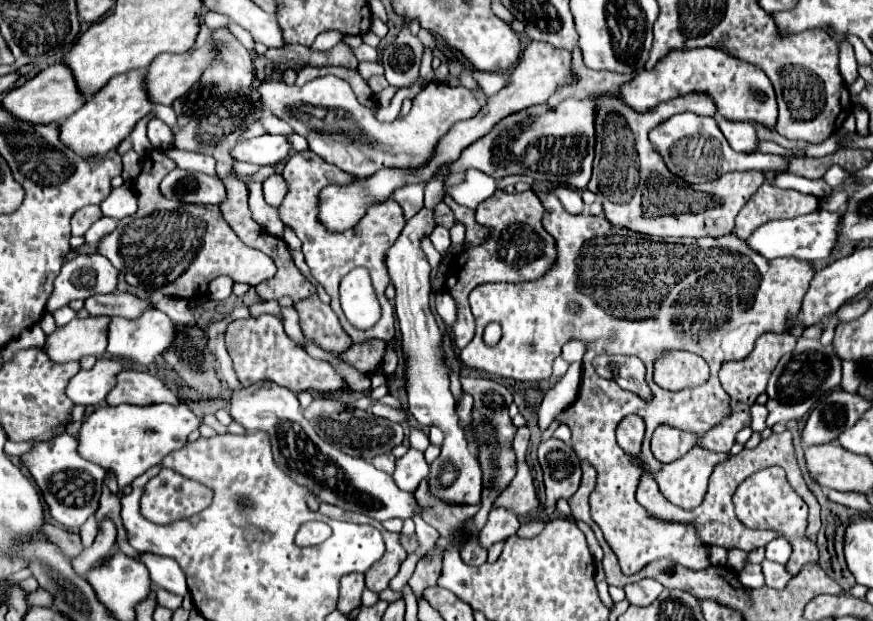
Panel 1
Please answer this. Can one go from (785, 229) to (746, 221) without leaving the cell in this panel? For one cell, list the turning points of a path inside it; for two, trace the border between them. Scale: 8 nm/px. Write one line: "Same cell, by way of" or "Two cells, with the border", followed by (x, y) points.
Two cells, with the border (745, 241), (759, 226), (763, 226), (767, 222), (797, 218), (797, 216), (805, 216), (805, 214), (810, 214), (820, 209)

